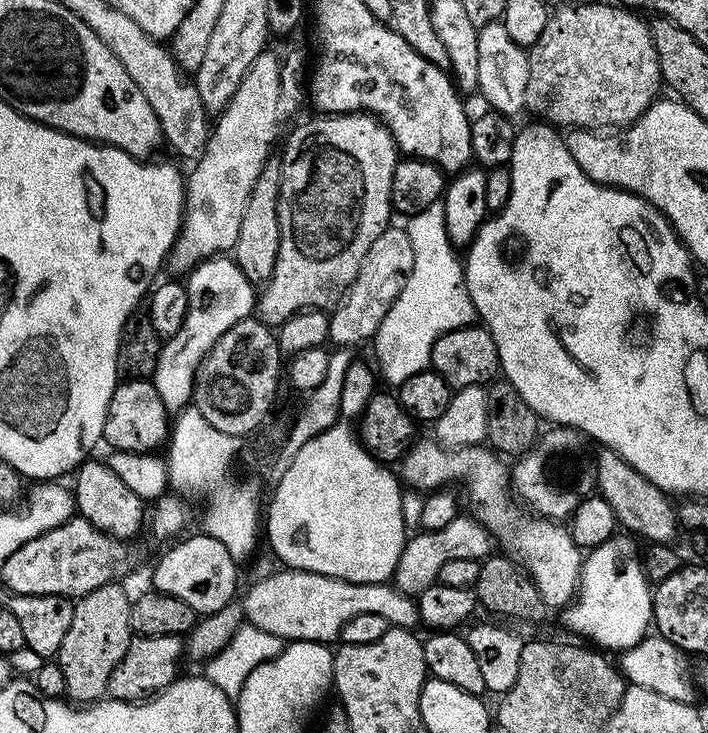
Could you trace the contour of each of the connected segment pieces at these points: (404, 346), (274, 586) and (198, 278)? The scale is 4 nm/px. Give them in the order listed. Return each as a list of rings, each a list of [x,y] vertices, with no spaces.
[[[443,203],[426,206],[426,210],[411,217],[407,221],[406,231],[410,238],[410,246],[414,246],[414,266],[406,278],[406,286],[402,286],[402,294],[398,294],[394,306],[390,306],[386,318],[382,318],[382,326],[374,337],[376,360],[380,363],[379,375],[383,379],[385,376],[392,386],[406,382],[406,378],[410,378],[410,374],[418,374],[431,365],[432,347],[442,334],[455,328],[467,328],[477,319],[476,307],[464,281],[464,266],[461,257],[456,257],[457,249],[446,234]]]
[[[285,567],[284,572],[272,572],[252,585],[244,596],[247,623],[258,630],[266,630],[285,642],[293,640],[335,641],[342,626],[358,614],[382,614],[393,628],[415,629],[420,624],[417,601],[399,592],[391,583],[359,584],[323,576],[317,572],[304,572],[301,568]]]
[[[228,254],[203,260],[186,276],[188,305],[182,330],[163,341],[156,372],[150,377],[169,414],[180,414],[192,404],[192,387],[196,385],[196,372],[210,354],[210,350],[238,322],[249,319],[258,304],[258,292],[233,257]]]

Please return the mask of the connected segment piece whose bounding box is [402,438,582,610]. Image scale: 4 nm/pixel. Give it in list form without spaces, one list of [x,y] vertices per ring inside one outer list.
[[[420,438],[413,443],[403,458],[402,480],[405,485],[424,494],[456,486],[452,484],[461,484],[468,495],[468,504],[472,507],[471,515],[479,520],[493,541],[499,547],[501,544],[504,547],[501,549],[527,572],[529,578],[538,586],[549,609],[563,609],[572,603],[580,587],[582,550],[563,523],[535,515],[519,503],[512,504],[510,468],[503,462],[505,463],[488,446],[471,444],[465,448],[446,448],[435,438]]]

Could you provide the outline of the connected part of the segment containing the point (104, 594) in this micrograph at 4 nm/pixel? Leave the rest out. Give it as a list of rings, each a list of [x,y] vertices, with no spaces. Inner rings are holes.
[[[113,582],[90,590],[74,603],[74,619],[60,647],[58,663],[66,677],[66,696],[80,706],[97,703],[108,696],[110,674],[122,662],[122,654],[130,646],[132,637],[133,597],[123,588],[123,583]]]

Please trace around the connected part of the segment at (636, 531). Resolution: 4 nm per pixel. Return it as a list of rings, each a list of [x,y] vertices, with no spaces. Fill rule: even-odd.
[[[601,447],[594,456],[596,465],[596,488],[598,494],[610,506],[616,515],[616,523],[625,533],[653,544],[672,544],[678,533],[676,508],[673,501],[658,486],[650,483],[645,476],[638,474],[614,450]]]

